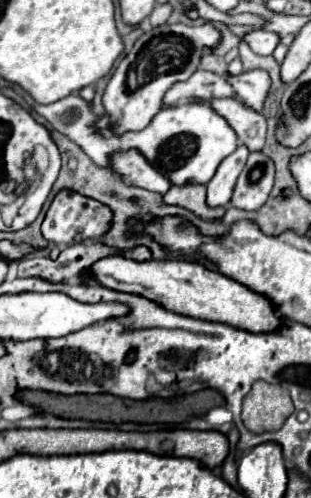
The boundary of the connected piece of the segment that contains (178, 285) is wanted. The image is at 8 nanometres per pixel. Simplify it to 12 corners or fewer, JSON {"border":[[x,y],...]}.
{"border":[[98,260],[106,288],[254,334],[276,332],[276,308],[188,260]]}

